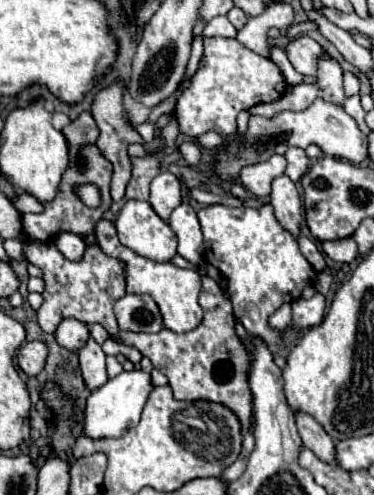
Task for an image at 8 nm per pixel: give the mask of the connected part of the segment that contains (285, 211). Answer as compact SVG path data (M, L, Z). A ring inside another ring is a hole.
M280 175L272 181L270 203L274 207L278 223L292 235L298 235L302 219L302 201L296 185L290 181L288 175Z

